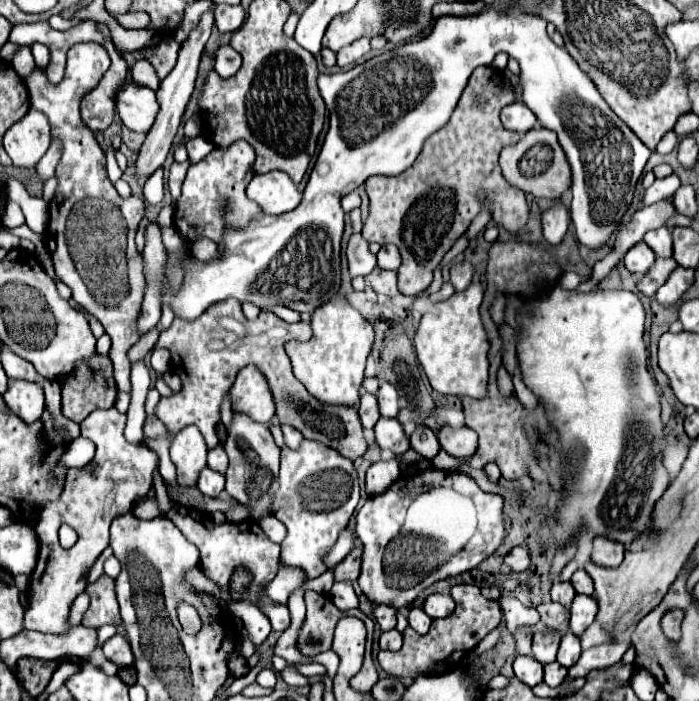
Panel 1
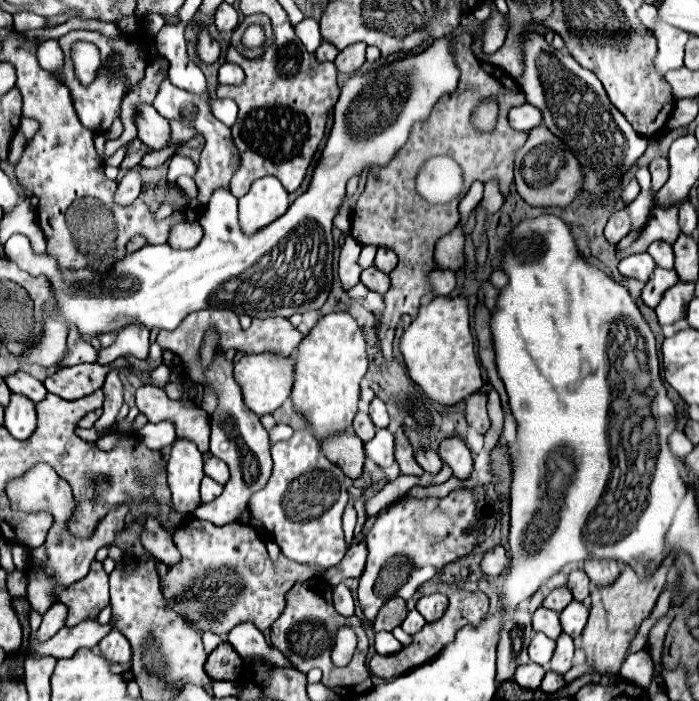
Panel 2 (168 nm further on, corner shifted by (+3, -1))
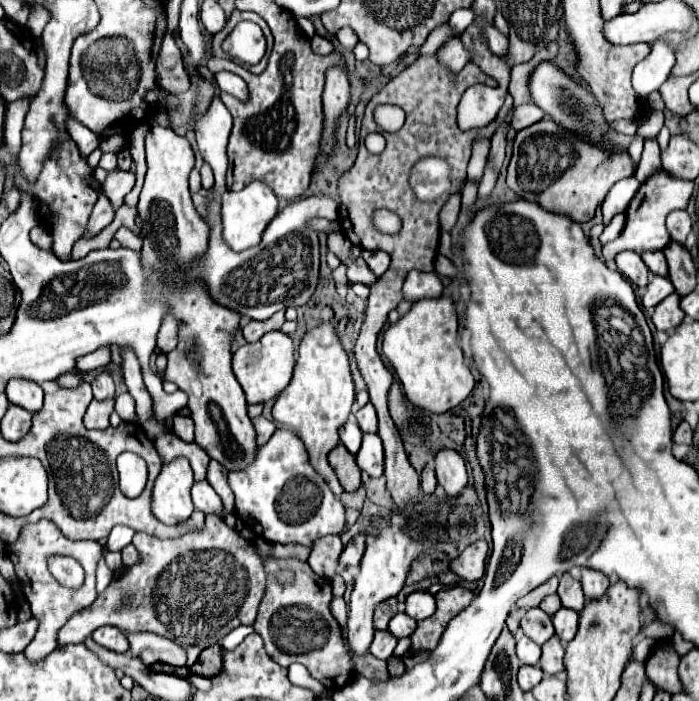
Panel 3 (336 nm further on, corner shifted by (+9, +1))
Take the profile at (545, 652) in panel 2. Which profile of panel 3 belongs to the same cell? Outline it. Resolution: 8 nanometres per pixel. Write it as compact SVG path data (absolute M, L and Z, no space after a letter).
M521 636L517 640L517 656L521 660L521 664L529 664L529 666L537 666L539 658L541 658L541 646L533 644L531 638Z

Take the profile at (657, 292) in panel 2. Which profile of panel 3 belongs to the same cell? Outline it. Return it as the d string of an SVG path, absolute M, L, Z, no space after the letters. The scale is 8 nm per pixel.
M651 274L651 280L647 284L647 290L643 294L643 306L649 310L649 308L655 308L661 300L665 300L669 294L673 294L675 288L673 284L669 282L669 276L657 276L657 274Z

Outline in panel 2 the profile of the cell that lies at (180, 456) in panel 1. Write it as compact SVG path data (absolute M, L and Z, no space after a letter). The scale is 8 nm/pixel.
M175 440L167 460L167 484L175 512L193 514L201 504L199 482L203 478L201 452L189 440Z

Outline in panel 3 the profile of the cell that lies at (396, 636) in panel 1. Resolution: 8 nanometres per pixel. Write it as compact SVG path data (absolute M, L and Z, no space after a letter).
M375 630L375 638L373 638L373 642L371 642L369 652L371 652L375 658L387 660L387 658L393 656L395 644L397 644L397 638L395 638L389 630Z

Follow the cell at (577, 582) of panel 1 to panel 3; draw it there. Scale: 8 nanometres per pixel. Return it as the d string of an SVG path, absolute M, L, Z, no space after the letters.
M563 574L561 576L561 582L559 582L559 590L557 590L559 598L561 598L561 604L565 608L571 608L571 610L577 610L581 612L583 606L585 606L585 596L583 596L583 590L581 590L581 582L571 578L571 574Z

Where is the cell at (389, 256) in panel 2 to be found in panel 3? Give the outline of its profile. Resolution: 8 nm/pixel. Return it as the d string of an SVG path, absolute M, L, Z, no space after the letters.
M363 250L363 260L367 262L367 266L373 270L377 278L389 268L389 262L391 262L387 252L371 252L371 250Z

